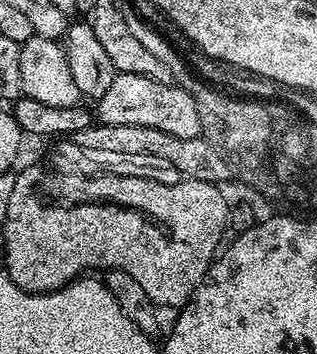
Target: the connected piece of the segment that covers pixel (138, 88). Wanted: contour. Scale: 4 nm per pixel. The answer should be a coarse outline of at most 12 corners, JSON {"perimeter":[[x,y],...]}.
{"perimeter":[[116,73],[97,99],[104,125],[202,131],[189,91]]}

